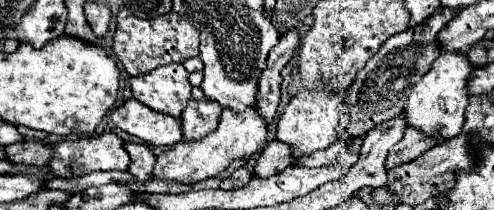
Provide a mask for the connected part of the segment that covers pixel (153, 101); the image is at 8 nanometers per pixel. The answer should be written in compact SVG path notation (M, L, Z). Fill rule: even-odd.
M168 64L156 68L148 76L130 78L132 94L138 102L152 108L154 112L180 116L188 104L190 96L190 82L184 64Z

